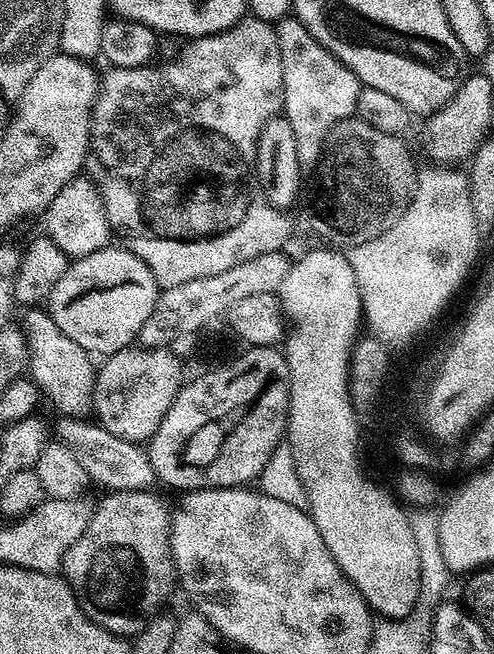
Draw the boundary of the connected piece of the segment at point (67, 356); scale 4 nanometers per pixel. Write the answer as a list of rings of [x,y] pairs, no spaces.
[[[43,307],[27,309],[22,323],[22,331],[28,343],[30,357],[30,378],[40,389],[41,397],[48,400],[60,411],[64,418],[88,418],[93,415],[92,395],[96,385],[97,365],[92,365],[93,357],[78,342],[66,338],[58,330],[58,322]]]

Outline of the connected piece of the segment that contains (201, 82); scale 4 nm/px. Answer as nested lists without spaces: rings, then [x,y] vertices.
[[[248,14],[226,30],[216,32],[213,36],[197,36],[185,44],[188,45],[173,60],[168,60],[165,64],[156,62],[151,66],[134,69],[109,67],[108,73],[105,76],[103,73],[98,80],[96,100],[92,104],[91,128],[88,133],[90,151],[86,161],[86,172],[102,198],[111,235],[115,239],[117,236],[120,239],[117,241],[135,254],[154,274],[157,285],[164,288],[173,288],[182,282],[190,282],[190,278],[210,278],[210,274],[222,274],[222,270],[230,270],[230,266],[238,266],[238,262],[246,262],[258,254],[281,251],[292,232],[291,222],[280,213],[283,211],[277,205],[269,201],[254,179],[256,139],[262,132],[262,126],[266,126],[270,118],[281,115],[284,103],[280,51],[275,27],[269,21]]]

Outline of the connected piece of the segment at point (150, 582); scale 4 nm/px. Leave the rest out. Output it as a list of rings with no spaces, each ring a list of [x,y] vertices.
[[[108,492],[100,505],[95,505],[92,521],[86,526],[82,538],[66,550],[62,575],[76,595],[80,609],[98,626],[121,638],[135,637],[144,624],[165,607],[164,599],[174,588],[172,547],[168,545],[170,512],[158,497],[146,492]]]

